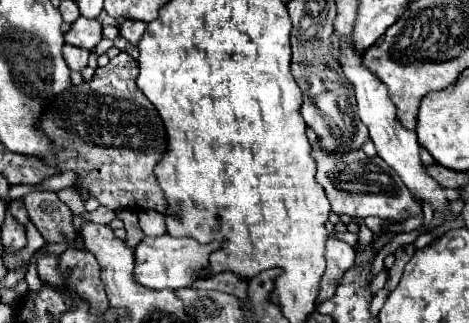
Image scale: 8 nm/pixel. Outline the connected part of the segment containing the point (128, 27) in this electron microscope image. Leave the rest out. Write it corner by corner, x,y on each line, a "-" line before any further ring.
124,20
120,24
120,36
126,38
130,44
136,44
142,36
142,32
146,30
144,22
136,22
136,20

